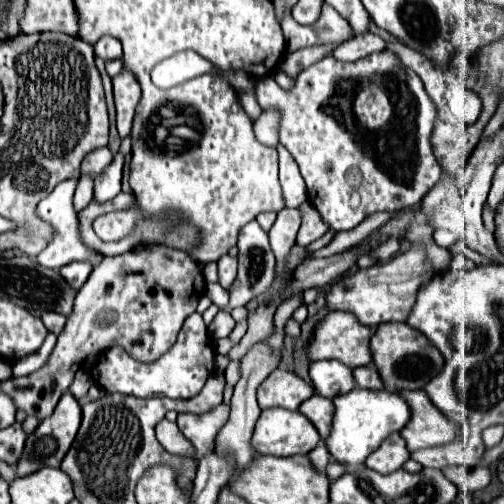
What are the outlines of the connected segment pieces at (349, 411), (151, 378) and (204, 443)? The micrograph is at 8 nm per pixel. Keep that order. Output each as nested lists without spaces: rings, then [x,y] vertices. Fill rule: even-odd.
[[[355,388],[349,394],[333,398],[335,416],[333,428],[327,438],[327,448],[331,448],[333,460],[353,466],[365,462],[365,458],[379,448],[379,444],[393,432],[401,432],[411,420],[411,408],[399,392],[389,390],[363,390]]]
[[[193,314],[185,320],[181,334],[177,336],[177,342],[171,346],[169,352],[165,352],[155,362],[137,362],[131,358],[131,354],[123,348],[109,348],[99,356],[95,364],[95,372],[91,372],[97,386],[101,386],[107,392],[119,392],[129,394],[137,398],[151,398],[151,396],[167,396],[167,398],[193,398],[199,394],[203,384],[209,378],[209,368],[205,360],[205,348],[209,348],[207,328],[199,314]]]
[[[223,402],[205,414],[179,414],[177,416],[177,426],[181,434],[195,448],[195,456],[191,456],[195,464],[199,464],[201,458],[213,452],[215,436],[229,420],[229,414],[231,414],[231,404]]]

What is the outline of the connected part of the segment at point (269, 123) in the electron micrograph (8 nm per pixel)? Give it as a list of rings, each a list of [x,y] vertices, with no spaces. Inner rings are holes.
[[[263,112],[261,118],[255,122],[253,130],[255,130],[255,138],[261,144],[271,146],[271,148],[279,144],[279,136],[275,132],[275,112]]]

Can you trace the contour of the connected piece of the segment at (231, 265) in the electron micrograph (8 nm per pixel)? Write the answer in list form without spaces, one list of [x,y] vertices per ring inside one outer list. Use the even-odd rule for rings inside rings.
[[[225,254],[225,256],[221,256],[221,258],[217,260],[217,264],[219,264],[219,284],[221,284],[223,288],[229,288],[229,286],[233,284],[233,280],[235,280],[237,258],[231,258],[229,254]]]

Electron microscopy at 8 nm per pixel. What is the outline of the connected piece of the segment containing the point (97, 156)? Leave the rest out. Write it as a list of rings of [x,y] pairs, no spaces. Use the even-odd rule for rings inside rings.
[[[97,148],[95,152],[89,152],[81,162],[81,176],[97,178],[109,164],[113,162],[113,154],[109,148]]]

